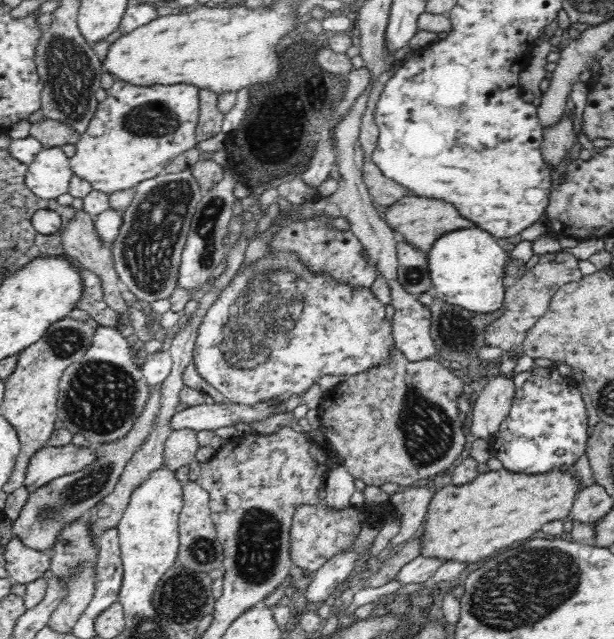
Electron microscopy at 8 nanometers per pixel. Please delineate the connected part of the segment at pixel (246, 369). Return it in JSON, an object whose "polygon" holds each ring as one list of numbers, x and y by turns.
{"polygon":[[268,252,260,260,257,260,250,268,238,273,236,277,219,294,214,305,208,309,203,317,202,323,198,326,194,349,192,351,192,364,197,368,198,374,214,386,218,392,222,393,228,402,234,402,242,405,253,406,256,402,278,398,286,401,292,395,301,395,314,383,319,383,319,379,324,375,336,375,340,377,352,377,366,373,369,369,380,367,390,363,389,351,394,348,394,340,391,334,391,321,384,320,386,315,385,307,371,293,370,287,364,290,364,287,350,287,345,283,339,283,331,277,316,276,310,272,296,254,290,252]]}

